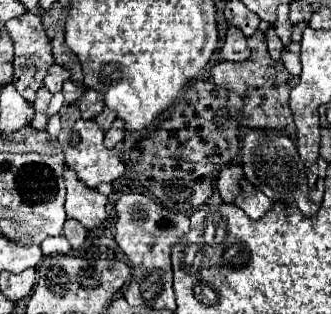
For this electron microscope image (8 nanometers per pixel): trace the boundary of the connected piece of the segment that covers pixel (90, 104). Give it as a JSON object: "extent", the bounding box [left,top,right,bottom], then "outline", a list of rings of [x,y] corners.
{"extent":[78,89,104,119],"outline":[[[88,89],[86,97],[82,97],[78,101],[78,107],[80,107],[84,119],[94,119],[104,109],[104,93],[98,93],[94,89]]]}

